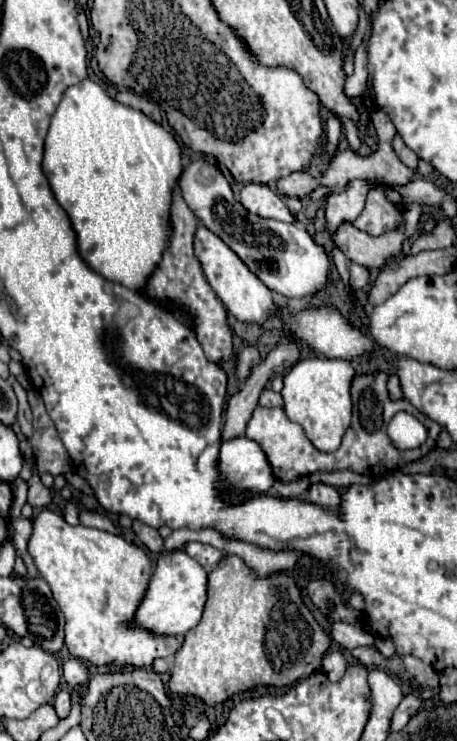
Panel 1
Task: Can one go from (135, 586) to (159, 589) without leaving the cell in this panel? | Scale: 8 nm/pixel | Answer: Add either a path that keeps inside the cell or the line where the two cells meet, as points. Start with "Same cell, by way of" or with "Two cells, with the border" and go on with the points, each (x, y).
Two cells, with the border (154, 565), (150, 585), (134, 618), (136, 626), (144, 627)

